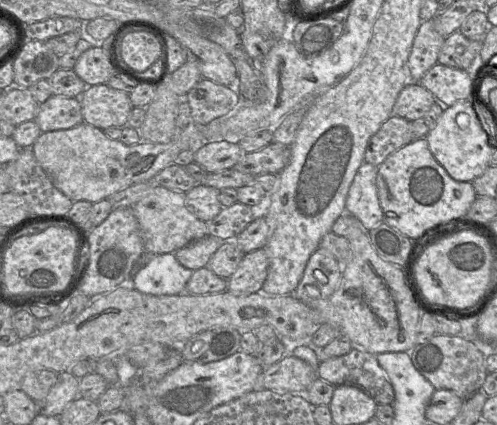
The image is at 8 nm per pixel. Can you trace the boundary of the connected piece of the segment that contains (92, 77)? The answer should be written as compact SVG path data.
M102 47L86 50L77 60L73 71L88 86L106 84L114 73L108 51Z

